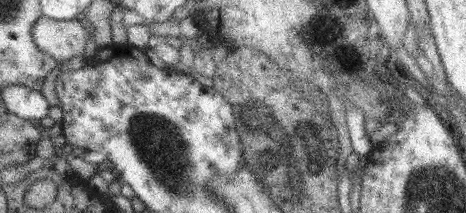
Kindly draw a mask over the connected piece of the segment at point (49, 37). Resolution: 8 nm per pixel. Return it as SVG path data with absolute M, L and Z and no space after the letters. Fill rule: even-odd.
M42 16L36 24L34 24L32 38L34 38L34 44L38 46L40 52L53 56L57 61L73 59L75 56L80 56L81 54L89 56L89 54L95 50L92 31L84 28L81 22L78 22L76 19L60 21L51 20L46 16Z

